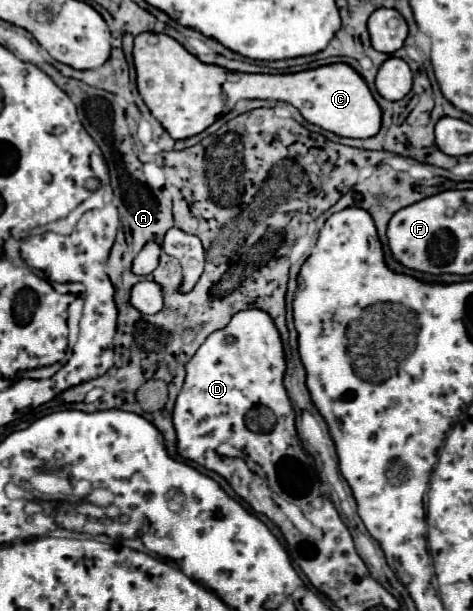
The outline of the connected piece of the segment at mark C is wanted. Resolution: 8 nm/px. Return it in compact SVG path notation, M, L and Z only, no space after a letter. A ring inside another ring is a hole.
M151 32L135 38L133 64L143 102L175 140L203 132L239 100L253 98L289 102L307 122L343 138L371 138L381 128L379 104L373 100L365 80L347 64L327 64L297 74L241 74L203 64L171 36ZM305 102L311 106L305 106Z

